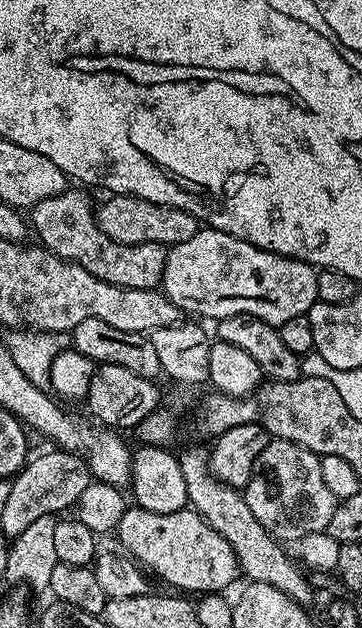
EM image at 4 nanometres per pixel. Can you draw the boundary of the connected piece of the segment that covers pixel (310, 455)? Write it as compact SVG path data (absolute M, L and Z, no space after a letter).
M270 440L269 446L261 452L259 459L255 459L253 474L245 484L243 492L247 507L251 507L251 515L255 515L262 527L282 543L295 543L303 539L303 535L324 533L327 523L331 523L331 515L335 515L338 503L337 497L331 495L331 490L323 479L321 457L310 449L299 447L294 441Z

